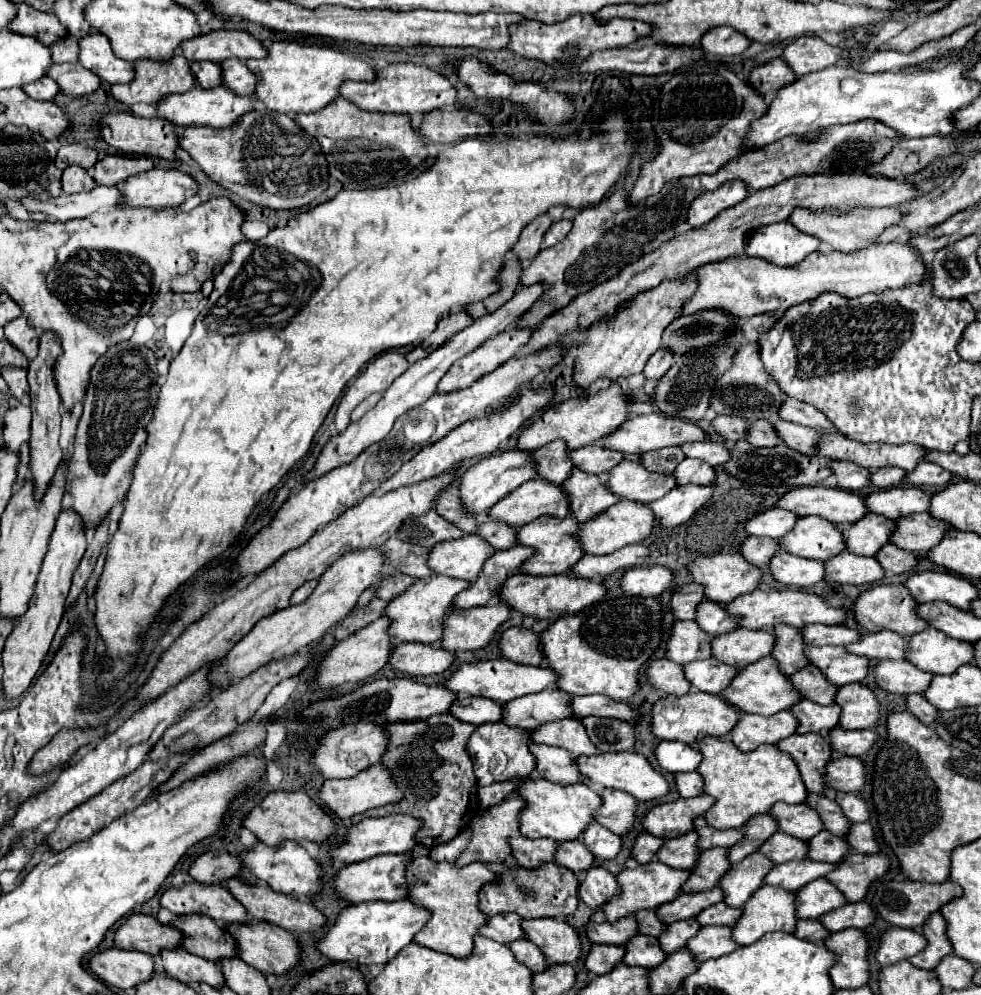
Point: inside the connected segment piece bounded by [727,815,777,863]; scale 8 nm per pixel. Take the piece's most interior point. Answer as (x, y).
(757, 829)

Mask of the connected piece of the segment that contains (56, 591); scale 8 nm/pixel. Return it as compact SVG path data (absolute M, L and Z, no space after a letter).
M61 511L55 531L51 535L49 541L49 551L43 559L41 565L41 573L35 585L35 593L29 601L29 609L23 617L17 619L11 635L5 641L5 649L3 649L3 659L1 665L5 669L3 673L3 689L7 697L19 697L27 691L27 687L31 685L33 677L37 675L43 657L47 655L53 635L61 623L61 617L65 613L65 599L71 587L71 575L75 571L75 567L79 565L79 559L83 557L83 551L87 549L87 539L85 539L85 529L83 529L83 519L79 517L79 513L75 511Z

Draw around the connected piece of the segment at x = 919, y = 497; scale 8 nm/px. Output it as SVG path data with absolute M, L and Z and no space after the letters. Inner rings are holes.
M889 487L873 491L865 497L867 511L883 515L887 519L899 519L901 515L925 511L927 503L929 493L915 487Z

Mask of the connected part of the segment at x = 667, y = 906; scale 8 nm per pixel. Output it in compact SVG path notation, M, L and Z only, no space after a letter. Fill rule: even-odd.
M717 887L707 889L703 893L681 893L671 903L663 903L659 909L655 909L661 923L675 923L681 919L695 917L699 911L703 911L709 905L715 905L723 901L723 893L719 893Z

